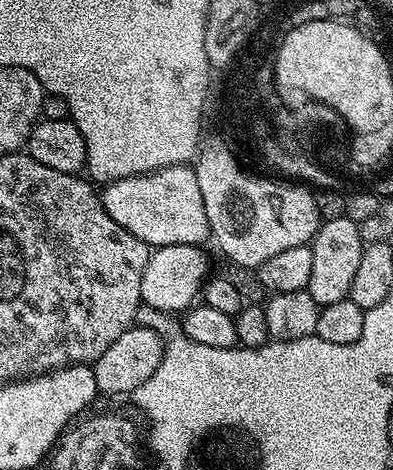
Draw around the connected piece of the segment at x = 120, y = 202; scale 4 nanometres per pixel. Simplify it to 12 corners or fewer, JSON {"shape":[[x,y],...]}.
{"shape":[[188,164],[117,179],[112,220],[152,248],[210,240]]}

